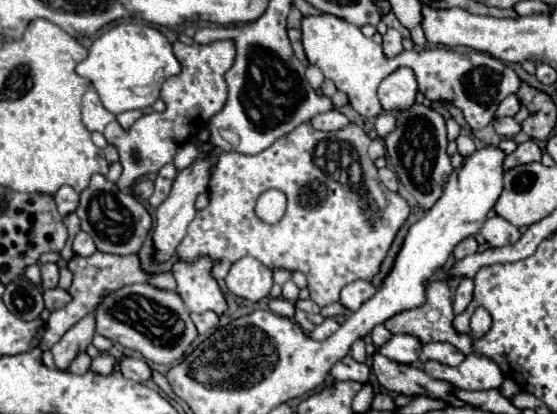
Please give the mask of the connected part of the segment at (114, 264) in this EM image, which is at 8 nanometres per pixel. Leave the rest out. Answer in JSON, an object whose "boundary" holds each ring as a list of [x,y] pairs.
{"boundary":[[[95,252],[93,256],[73,256],[69,260],[69,270],[73,272],[73,284],[69,288],[69,294],[73,294],[73,300],[65,306],[65,308],[59,308],[59,310],[53,310],[49,320],[47,320],[47,332],[39,344],[39,348],[45,352],[45,350],[51,350],[51,346],[73,326],[77,324],[85,314],[89,314],[89,310],[93,310],[101,298],[105,298],[109,292],[113,290],[119,290],[121,286],[125,284],[135,284],[135,282],[151,282],[153,286],[157,288],[163,288],[163,290],[175,290],[177,284],[175,284],[175,278],[173,274],[155,274],[155,276],[147,276],[143,274],[143,270],[139,268],[139,256],[115,256],[115,254],[105,254],[105,252]]]}

